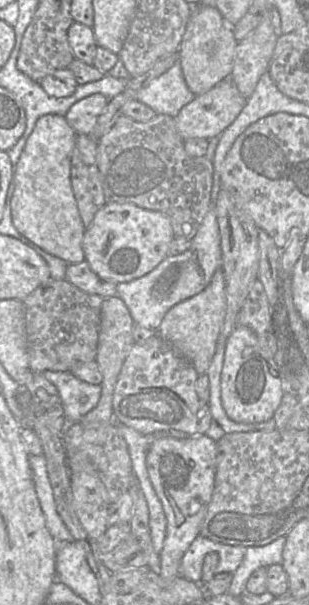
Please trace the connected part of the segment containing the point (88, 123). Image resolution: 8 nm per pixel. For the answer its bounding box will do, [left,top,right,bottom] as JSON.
[65,94,109,135]

